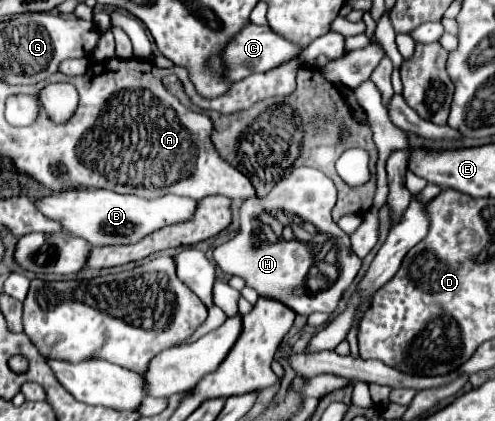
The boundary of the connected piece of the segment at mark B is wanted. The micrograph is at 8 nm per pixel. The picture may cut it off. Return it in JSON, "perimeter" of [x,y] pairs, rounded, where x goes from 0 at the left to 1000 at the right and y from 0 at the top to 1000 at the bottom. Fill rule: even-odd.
{"perimeter":[[[149,449],[121,463],[97,463],[69,477],[73,496],[85,501],[97,520],[109,520],[125,544],[149,563],[174,568],[186,587],[206,582],[263,582],[295,563],[319,539],[364,530],[392,511],[396,477],[368,473],[360,463],[331,463],[319,473],[287,473],[275,463],[242,463],[218,449]]]}

